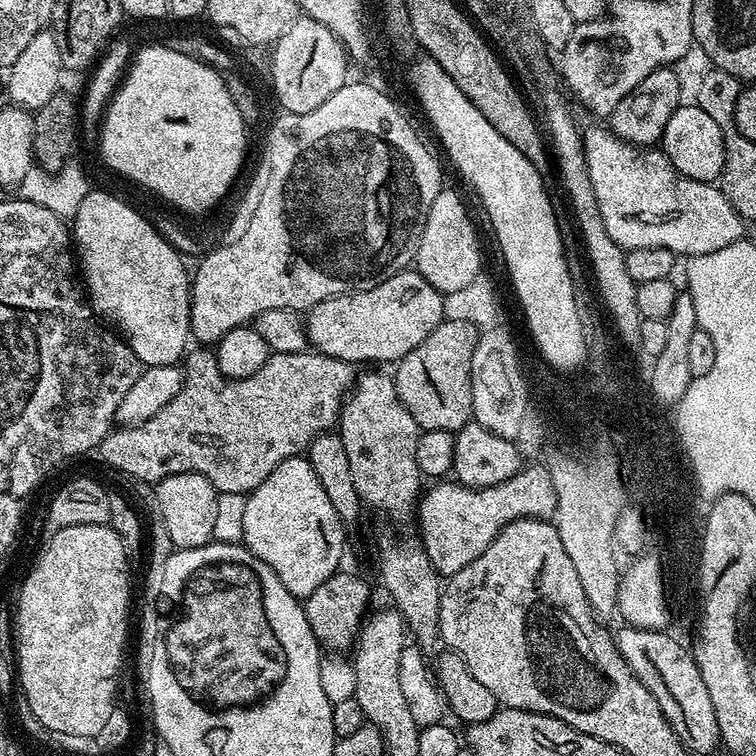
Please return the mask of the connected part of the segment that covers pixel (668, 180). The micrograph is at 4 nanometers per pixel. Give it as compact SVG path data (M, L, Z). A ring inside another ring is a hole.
M585 127L582 135L585 162L588 164L590 183L602 222L605 223L610 238L624 250L658 246L675 252L677 257L691 258L710 254L727 244L735 244L736 241L745 239L746 221L730 206L723 191L715 183L703 184L681 176L676 167L664 157L663 151L641 150L635 144L618 139L607 127Z

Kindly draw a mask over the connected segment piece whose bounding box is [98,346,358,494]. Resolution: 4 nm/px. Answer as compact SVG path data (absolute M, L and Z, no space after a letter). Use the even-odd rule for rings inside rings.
M204 346L193 347L191 351L183 357L182 371L183 384L178 394L170 399L170 402L163 406L159 412L154 414L148 421L142 421L139 424L130 424L127 426L117 427L109 431L98 449L98 455L105 460L112 468L117 468L120 472L125 472L128 476L133 476L136 480L141 480L144 484L155 486L160 483L162 478L170 474L182 474L183 472L197 472L202 474L216 487L217 493L229 492L230 494L247 494L253 492L258 485L266 482L266 478L286 458L298 456L307 453L310 442L315 436L322 432L333 431L337 427L340 419L340 409L343 408L345 399L358 375L357 369L347 360L339 360L333 356L325 356L322 352L315 350L305 350L303 352L272 352L263 366L254 370L252 376L247 376L241 380L230 380L220 372L216 364L215 351L209 350Z

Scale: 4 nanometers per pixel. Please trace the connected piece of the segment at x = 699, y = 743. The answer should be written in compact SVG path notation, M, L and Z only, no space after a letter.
M631 626L621 629L614 636L617 652L632 669L632 675L648 687L677 736L693 753L712 752L716 744L718 748L721 739L714 718L714 702L710 702L710 694L706 694L706 682L702 682L695 655L689 649L687 652L674 637L667 636L667 631Z

